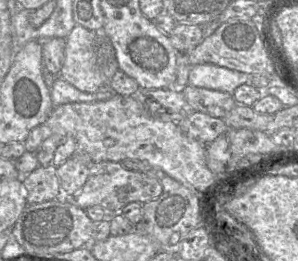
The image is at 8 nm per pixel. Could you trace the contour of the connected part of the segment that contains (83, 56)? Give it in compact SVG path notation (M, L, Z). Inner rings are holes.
M76 24L66 38L59 76L83 92L97 92L102 87L102 74L96 56L98 36L97 32Z

